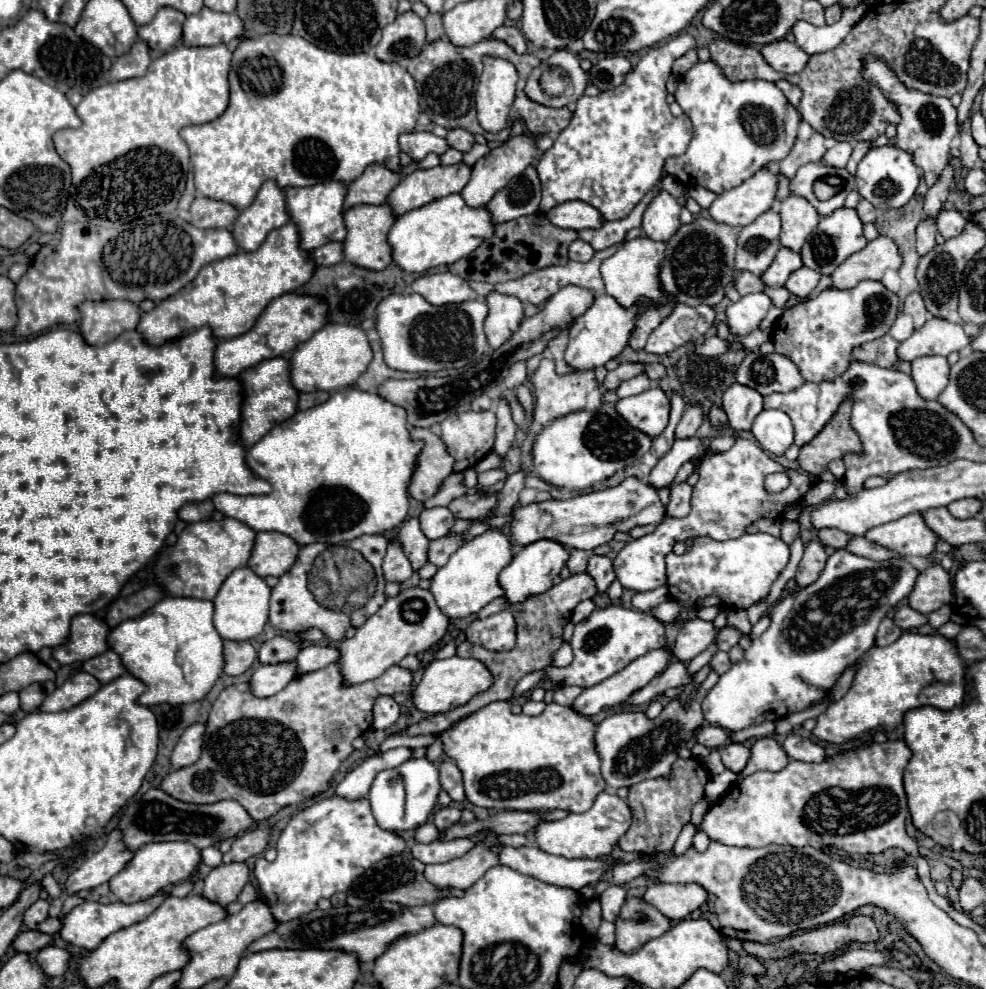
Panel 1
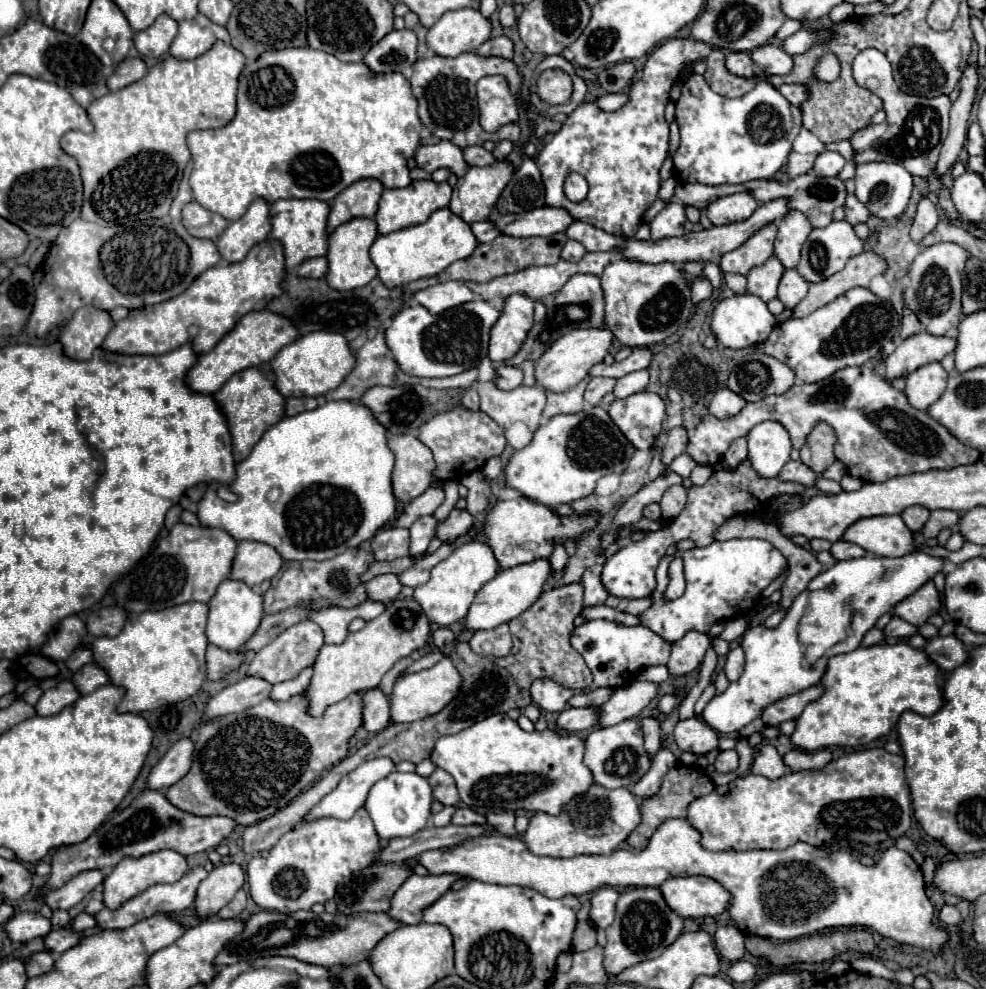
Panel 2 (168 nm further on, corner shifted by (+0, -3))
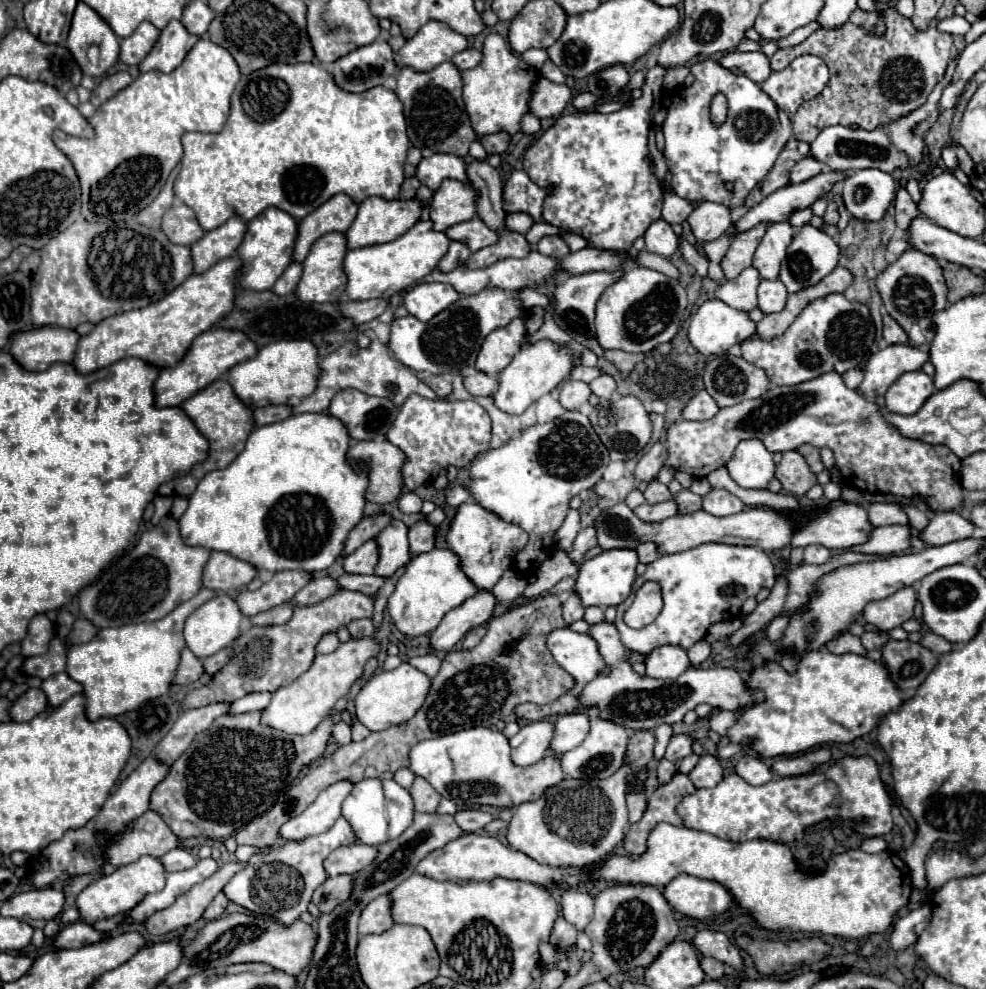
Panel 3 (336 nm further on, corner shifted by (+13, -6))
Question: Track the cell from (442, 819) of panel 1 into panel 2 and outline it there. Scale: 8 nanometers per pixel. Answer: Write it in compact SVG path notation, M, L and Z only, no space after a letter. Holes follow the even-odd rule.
M458 807L456 813L452 815L452 823L454 825L474 825L474 823L486 823L486 819L484 819L484 815L474 813L468 807Z

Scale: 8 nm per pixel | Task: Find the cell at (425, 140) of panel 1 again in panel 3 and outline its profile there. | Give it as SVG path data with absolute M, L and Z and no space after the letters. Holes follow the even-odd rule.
M433 154L429 158L423 158L417 166L417 178L431 190L437 190L445 178L469 184L465 160L453 154Z

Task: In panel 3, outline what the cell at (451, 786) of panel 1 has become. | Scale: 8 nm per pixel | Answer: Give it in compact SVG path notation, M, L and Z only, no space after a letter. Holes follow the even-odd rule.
M415 778L409 792L415 802L415 812L435 812L437 810L441 794L425 778Z

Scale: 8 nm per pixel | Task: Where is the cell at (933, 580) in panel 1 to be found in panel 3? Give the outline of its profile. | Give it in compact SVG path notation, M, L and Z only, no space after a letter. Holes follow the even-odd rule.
M907 586L883 600L869 602L861 616L865 616L865 622L887 632L891 628L901 626L903 622L907 622L913 616L915 602L917 602L915 590L911 586Z

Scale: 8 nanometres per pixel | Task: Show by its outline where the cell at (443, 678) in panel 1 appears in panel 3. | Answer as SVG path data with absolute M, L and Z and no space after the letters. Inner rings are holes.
M401 662L401 666L395 668L395 670L389 670L389 672L383 670L379 674L375 674L359 690L359 694L353 700L355 716L371 732L385 730L385 728L389 728L393 724L399 724L399 722L407 722L415 716L419 706L425 702L429 686L431 686L431 680L423 672L413 668L409 662Z

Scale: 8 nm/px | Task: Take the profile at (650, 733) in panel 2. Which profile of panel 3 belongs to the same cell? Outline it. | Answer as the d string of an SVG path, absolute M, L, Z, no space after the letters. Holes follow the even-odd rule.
M627 766L619 768L613 776L605 780L565 778L557 786L547 788L541 798L519 804L507 826L509 846L513 850L527 854L539 864L557 866L557 868L585 868L589 864L599 862L623 840L623 832L629 826L627 804L625 804L625 778L627 778Z

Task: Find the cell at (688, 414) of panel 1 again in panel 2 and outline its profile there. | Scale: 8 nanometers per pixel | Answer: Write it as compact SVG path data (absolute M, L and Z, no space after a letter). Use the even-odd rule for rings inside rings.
M674 427L668 431L668 441L662 449L662 461L664 465L672 463L674 457L682 455L686 451L686 445L688 445L688 433L684 427Z

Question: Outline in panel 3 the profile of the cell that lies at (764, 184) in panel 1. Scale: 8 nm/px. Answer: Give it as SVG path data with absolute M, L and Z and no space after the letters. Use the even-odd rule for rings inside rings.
M699 202L687 218L691 232L699 244L719 238L731 226L731 212L717 202Z

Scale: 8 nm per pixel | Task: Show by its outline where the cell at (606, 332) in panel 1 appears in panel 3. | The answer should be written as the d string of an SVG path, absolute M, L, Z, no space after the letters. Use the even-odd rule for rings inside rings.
M539 340L527 348L521 348L519 354L511 360L507 368L499 372L499 388L493 392L493 404L507 414L523 414L529 404L537 402L541 396L549 394L557 384L561 384L573 368L573 356L567 348L557 346L551 340Z

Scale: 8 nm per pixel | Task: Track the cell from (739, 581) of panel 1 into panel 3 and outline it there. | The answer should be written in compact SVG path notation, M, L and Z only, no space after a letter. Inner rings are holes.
M703 544L677 554L663 554L655 562L647 564L647 570L633 584L633 594L643 582L657 582L663 594L663 610L649 626L633 630L623 622L623 612L629 606L617 606L615 626L621 634L621 642L627 650L647 656L653 648L673 644L681 648L691 648L695 642L703 640L707 628L715 622L737 618L743 602L755 596L761 588L771 588L775 584L775 566L771 558L753 546L729 546L729 544Z

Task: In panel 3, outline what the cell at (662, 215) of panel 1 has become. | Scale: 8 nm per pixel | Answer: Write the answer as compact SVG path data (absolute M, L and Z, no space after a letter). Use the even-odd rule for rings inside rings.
M655 220L647 232L645 232L645 250L659 254L659 256L671 256L677 246L679 246L679 238L673 234L671 226L665 220Z

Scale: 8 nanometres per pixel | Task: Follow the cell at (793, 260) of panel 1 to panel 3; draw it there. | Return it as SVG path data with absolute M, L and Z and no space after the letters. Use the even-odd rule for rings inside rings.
M751 266L743 270L737 278L725 280L723 284L719 284L715 290L715 296L735 310L751 312L753 308L757 308L759 280L761 280L759 274L755 274L755 268Z

